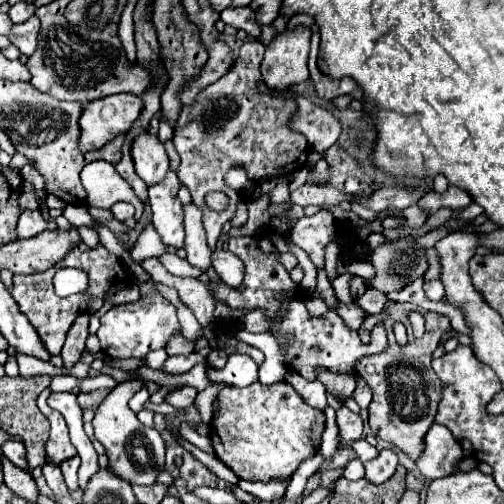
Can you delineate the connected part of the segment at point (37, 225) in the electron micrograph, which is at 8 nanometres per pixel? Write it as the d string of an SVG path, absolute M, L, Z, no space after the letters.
M22 216L18 220L18 238L30 238L36 236L38 232L44 230L56 230L56 222L54 220L46 220L44 216Z

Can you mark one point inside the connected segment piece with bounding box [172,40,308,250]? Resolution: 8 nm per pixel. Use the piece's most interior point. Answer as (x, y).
(235, 126)

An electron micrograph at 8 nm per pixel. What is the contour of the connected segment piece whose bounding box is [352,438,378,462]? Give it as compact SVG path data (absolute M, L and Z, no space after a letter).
M364 438L356 440L352 446L354 446L354 450L356 450L356 454L358 454L358 458L360 458L362 462L366 462L366 460L370 460L370 458L374 458L374 456L378 454L378 450L376 450L374 446L370 446Z

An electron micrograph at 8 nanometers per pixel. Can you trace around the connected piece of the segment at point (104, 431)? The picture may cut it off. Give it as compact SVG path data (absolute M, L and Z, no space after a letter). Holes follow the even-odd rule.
M122 382L122 384L116 384L110 394L102 400L102 404L98 406L96 410L96 416L92 420L94 424L94 434L96 438L102 442L102 446L106 448L106 454L108 454L108 466L112 468L112 472L118 476L118 478L124 478L126 482L132 482L132 484L144 484L144 486L150 486L154 484L154 478L156 474L164 468L164 440L162 436L154 430L154 428L146 428L138 422L136 418L136 412L130 410L128 402L132 398L132 394L142 386L142 382ZM134 438L142 438L146 444L148 444L148 452L150 452L150 468L142 468L134 456L128 452L128 446Z

